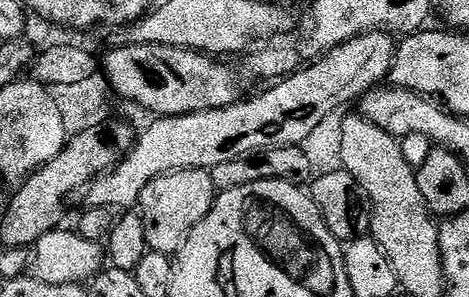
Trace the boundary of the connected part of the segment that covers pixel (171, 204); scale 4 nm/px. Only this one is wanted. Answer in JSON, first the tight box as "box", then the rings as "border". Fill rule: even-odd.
{"box":[138,171,216,257],"border":[[[175,171],[158,177],[142,189],[138,214],[145,226],[149,251],[172,257],[186,245],[190,233],[204,220],[216,203],[216,186],[211,171]]]}

